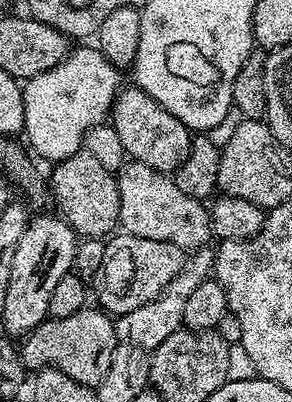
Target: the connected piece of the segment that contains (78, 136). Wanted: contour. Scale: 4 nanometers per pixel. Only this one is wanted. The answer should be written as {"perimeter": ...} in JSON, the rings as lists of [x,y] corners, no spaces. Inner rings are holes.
{"perimeter":[[[80,44],[52,70],[42,72],[38,76],[27,79],[23,83],[25,100],[25,120],[23,133],[28,134],[27,145],[37,150],[44,158],[49,158],[49,163],[55,164],[81,153],[84,145],[84,137],[90,127],[103,123],[112,113],[112,104],[116,101],[116,95],[122,89],[120,83],[121,71],[110,64],[106,56],[98,48],[88,44]]]}

